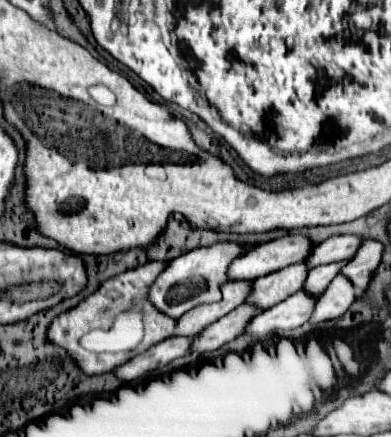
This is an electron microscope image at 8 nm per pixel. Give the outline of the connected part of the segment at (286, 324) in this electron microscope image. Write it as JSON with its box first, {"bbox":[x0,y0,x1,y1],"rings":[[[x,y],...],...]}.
{"bbox":[245,291,315,345],"rings":[[[299,291],[291,297],[287,297],[285,301],[281,301],[279,305],[257,313],[247,323],[245,335],[251,339],[251,345],[253,345],[279,331],[297,329],[303,323],[307,323],[307,319],[311,317],[313,305],[315,305],[315,299],[309,297],[305,291]]]}

